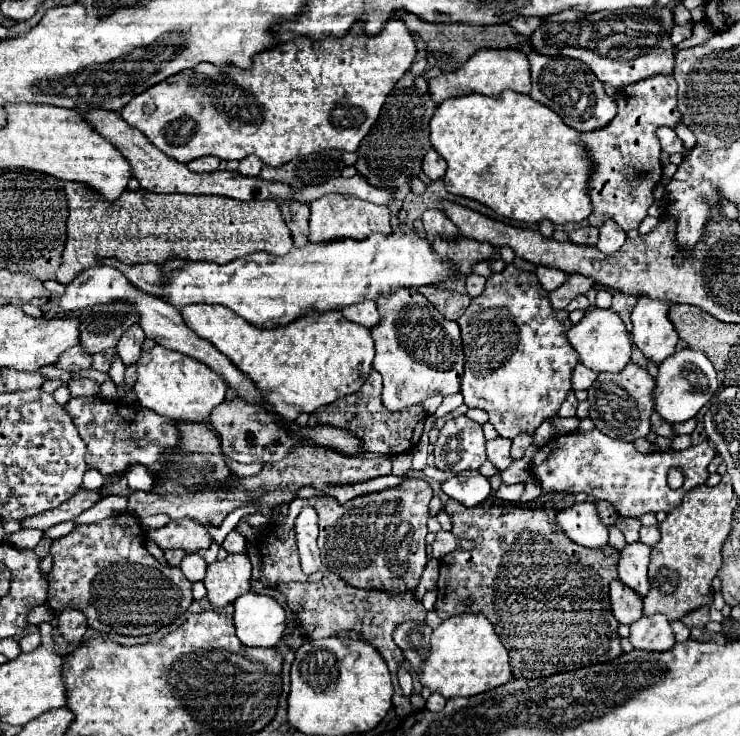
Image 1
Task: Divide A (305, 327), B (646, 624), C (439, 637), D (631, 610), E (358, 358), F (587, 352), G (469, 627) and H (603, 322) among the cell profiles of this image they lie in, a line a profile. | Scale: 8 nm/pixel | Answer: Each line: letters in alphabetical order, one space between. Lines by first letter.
A E
B
C G
D
F H

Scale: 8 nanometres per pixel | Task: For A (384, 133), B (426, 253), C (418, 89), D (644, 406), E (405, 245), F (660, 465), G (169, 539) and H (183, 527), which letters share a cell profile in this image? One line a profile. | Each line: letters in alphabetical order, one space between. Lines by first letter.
A C
B E
D
F
G H

